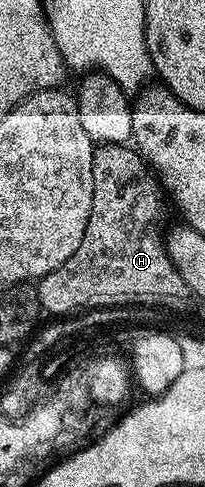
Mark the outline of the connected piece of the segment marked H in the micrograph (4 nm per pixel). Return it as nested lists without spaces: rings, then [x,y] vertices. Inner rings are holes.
[[[105,143],[95,148],[95,156],[93,157],[93,209],[89,213],[89,225],[85,225],[85,237],[81,241],[81,245],[77,249],[77,253],[73,253],[73,257],[69,257],[69,261],[65,261],[65,265],[61,265],[57,269],[53,269],[53,273],[43,276],[38,280],[37,290],[39,293],[39,305],[44,312],[47,311],[51,317],[75,317],[78,311],[95,311],[98,307],[104,308],[108,300],[124,299],[130,294],[165,294],[165,295],[183,295],[183,283],[179,282],[179,276],[172,271],[171,265],[167,261],[167,244],[165,242],[164,232],[159,232],[159,218],[163,215],[163,203],[159,200],[161,196],[161,184],[154,171],[147,166],[146,159],[139,154],[134,146],[124,145],[121,143]]]

